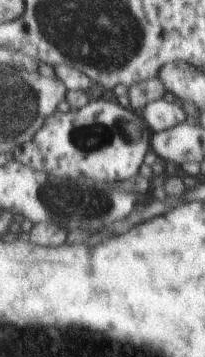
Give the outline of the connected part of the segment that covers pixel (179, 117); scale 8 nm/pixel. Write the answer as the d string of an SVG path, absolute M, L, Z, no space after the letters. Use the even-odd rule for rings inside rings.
M168 99L150 102L143 109L142 116L153 132L161 132L186 121L186 113L181 105Z

